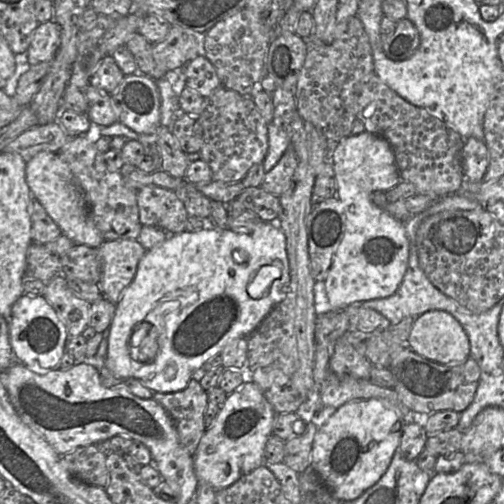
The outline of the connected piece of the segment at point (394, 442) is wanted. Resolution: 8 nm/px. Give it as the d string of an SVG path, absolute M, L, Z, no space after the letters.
M378 399L349 401L337 408L318 429L311 451L311 468L335 499L355 500L388 469L398 449L403 426L401 414Z

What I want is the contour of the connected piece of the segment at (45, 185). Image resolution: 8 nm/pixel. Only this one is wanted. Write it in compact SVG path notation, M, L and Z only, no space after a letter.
M41 151L26 162L26 180L34 197L58 225L62 234L75 245L98 248L104 242L90 216L83 191L68 164L57 153Z

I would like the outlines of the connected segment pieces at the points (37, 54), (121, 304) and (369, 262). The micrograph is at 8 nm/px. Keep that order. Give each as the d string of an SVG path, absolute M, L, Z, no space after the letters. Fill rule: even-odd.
M55 21L39 23L26 51L28 64L33 66L41 62L51 62L60 45L60 34L60 26Z
M204 220L204 227L196 231L183 231L178 234L170 234L162 243L147 250L138 264L136 275L132 282L124 290L120 300L116 304L115 313L108 329L108 347L105 357L105 367L117 378L134 378L139 380L145 387L153 392L173 393L185 389L192 379L194 372L207 360L215 355L221 354L227 344L237 338L248 337L252 334L272 309L282 302L290 287L290 266L286 250L286 237L277 223L261 223L251 233L237 233L231 229L220 229L213 227L208 220ZM142 323L149 323L156 328L158 337L158 352L155 359L150 363L134 360L131 355L131 337Z
M364 131L342 139L334 144L332 165L337 183L337 198L345 211L346 230L333 256L324 284L330 310L340 311L355 302L385 298L396 292L408 267L409 240L404 223L377 207L370 199L372 192L388 191L401 181L393 149L385 138Z

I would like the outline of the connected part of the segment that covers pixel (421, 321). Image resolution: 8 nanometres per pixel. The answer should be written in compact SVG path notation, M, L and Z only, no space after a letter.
M430 310L415 318L407 346L440 364L461 363L470 356L470 341L449 312Z

